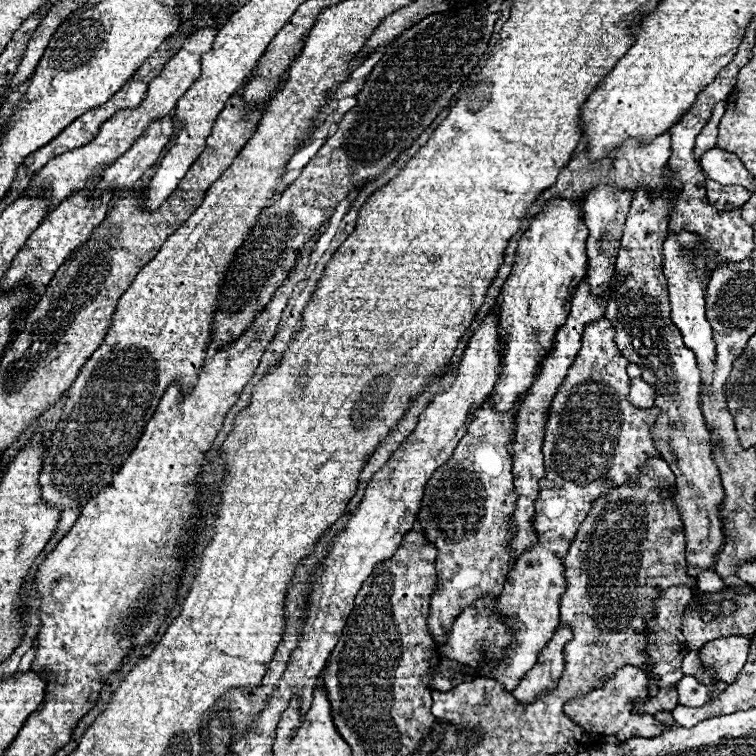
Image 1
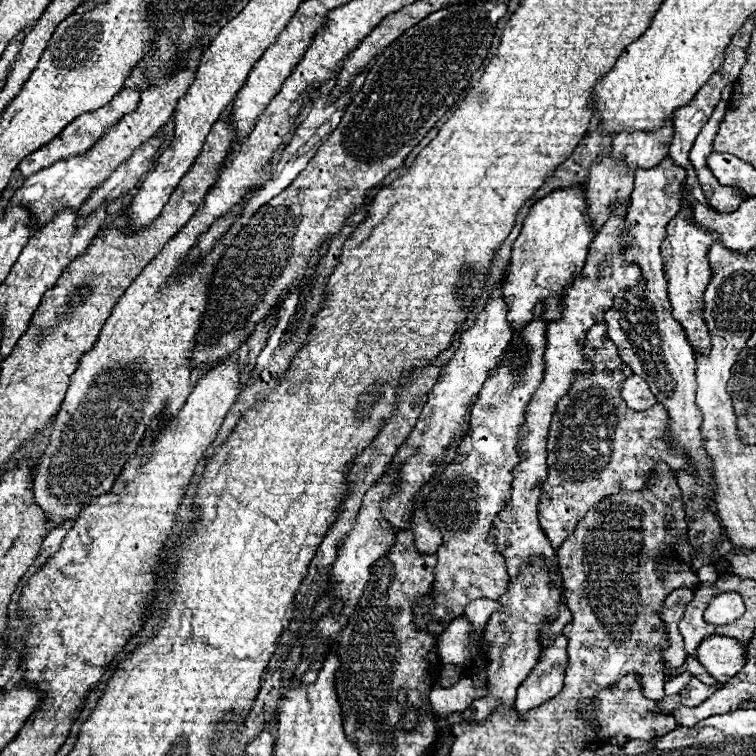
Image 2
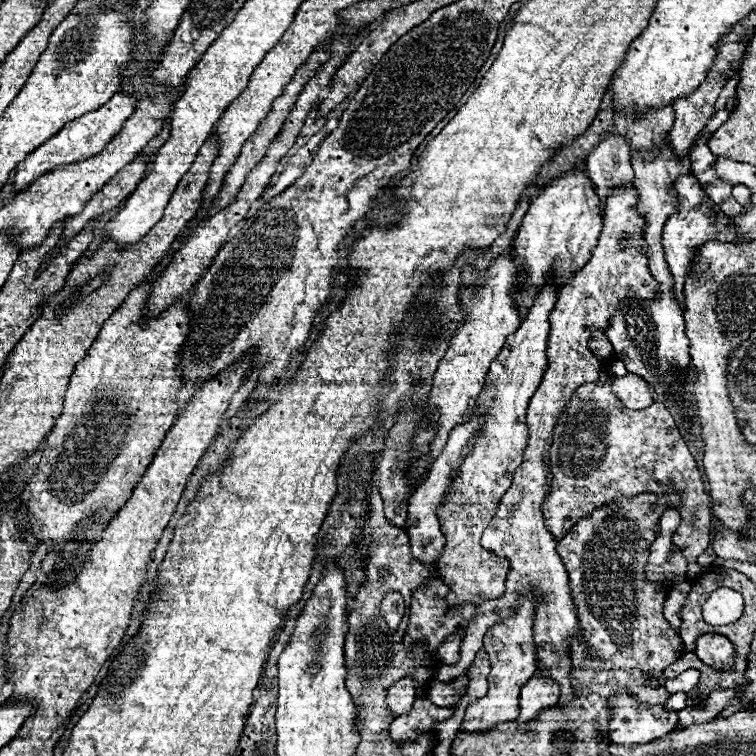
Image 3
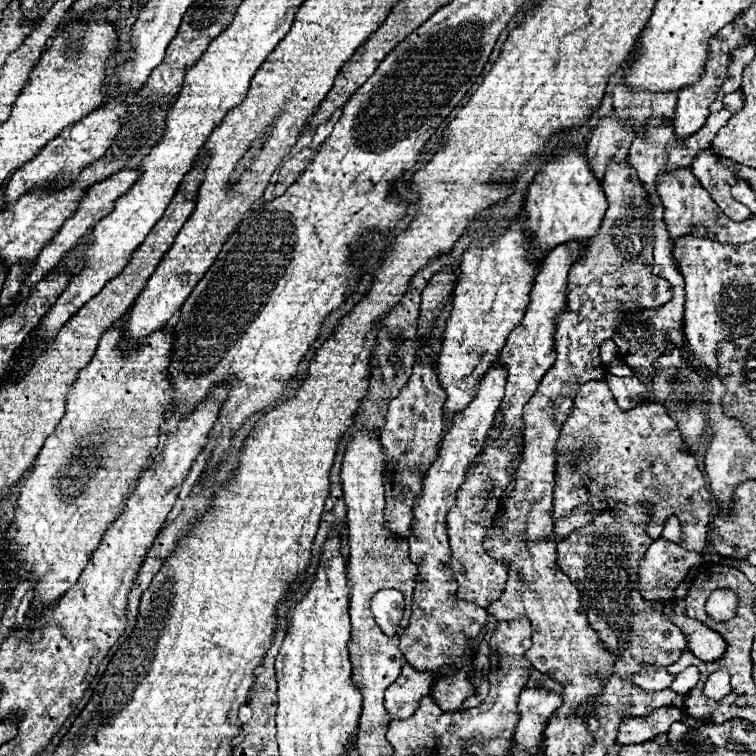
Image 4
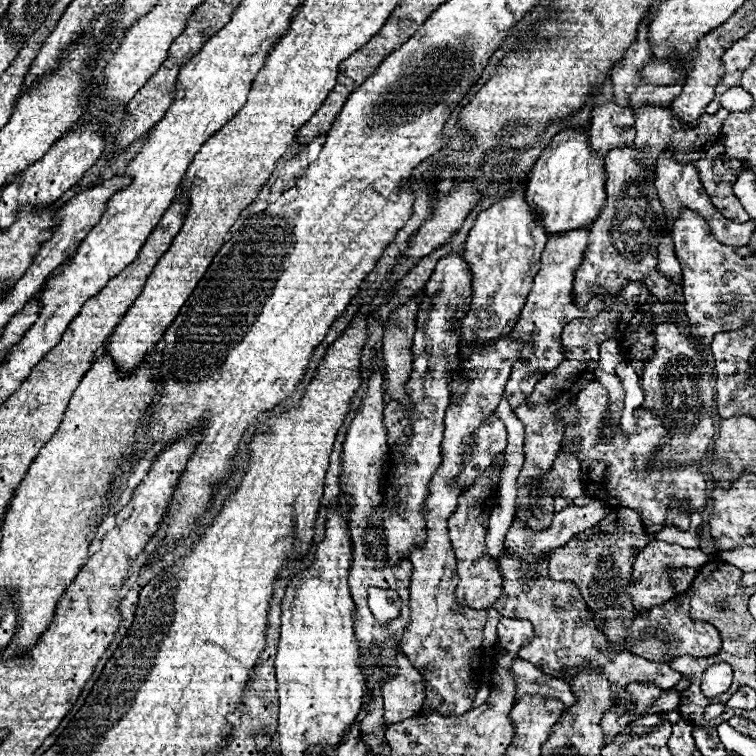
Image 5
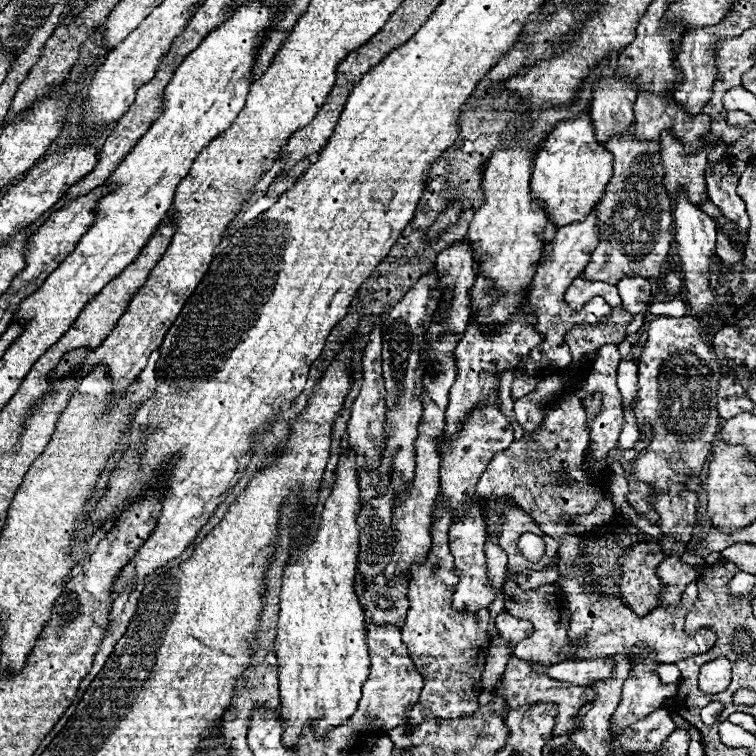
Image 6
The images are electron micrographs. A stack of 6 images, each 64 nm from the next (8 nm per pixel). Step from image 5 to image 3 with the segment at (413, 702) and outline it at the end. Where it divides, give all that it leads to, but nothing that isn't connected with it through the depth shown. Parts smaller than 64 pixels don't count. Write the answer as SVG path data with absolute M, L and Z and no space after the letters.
M402 678L388 690L386 702L388 702L388 706L390 706L390 710L394 714L402 716L402 714L410 712L414 698L416 698L416 694L414 694L414 680L412 678Z

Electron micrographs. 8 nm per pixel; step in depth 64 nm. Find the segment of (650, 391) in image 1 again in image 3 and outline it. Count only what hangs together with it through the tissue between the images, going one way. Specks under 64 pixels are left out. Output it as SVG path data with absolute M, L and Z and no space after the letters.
M628 374L624 378L616 378L612 390L622 400L624 406L634 408L634 410L644 408L642 402L650 402L650 404L654 402L654 394L650 392L650 386L642 378L638 378L636 374Z

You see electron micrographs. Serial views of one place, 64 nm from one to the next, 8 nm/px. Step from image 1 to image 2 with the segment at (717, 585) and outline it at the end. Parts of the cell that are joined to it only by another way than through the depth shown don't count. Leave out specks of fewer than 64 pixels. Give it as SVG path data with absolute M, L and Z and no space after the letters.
M706 564L706 566L702 566L702 568L698 570L698 580L700 580L702 584L712 586L712 584L718 580L718 574L716 574L716 570L714 570L714 564Z

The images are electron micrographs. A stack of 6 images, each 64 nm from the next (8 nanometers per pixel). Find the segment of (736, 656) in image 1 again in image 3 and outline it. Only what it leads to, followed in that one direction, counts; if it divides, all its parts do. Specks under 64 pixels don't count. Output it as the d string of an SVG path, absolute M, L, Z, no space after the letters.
M704 634L696 642L696 656L720 672L730 672L734 666L734 644L720 634Z

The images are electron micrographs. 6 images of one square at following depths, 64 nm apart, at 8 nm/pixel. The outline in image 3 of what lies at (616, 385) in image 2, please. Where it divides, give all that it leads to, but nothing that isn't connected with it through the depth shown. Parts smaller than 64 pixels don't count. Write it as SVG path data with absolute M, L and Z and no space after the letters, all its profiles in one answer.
M596 330L592 334L590 350L594 350L594 356L602 362L602 374L596 382L578 386L578 390L574 390L574 394L570 396L570 402L566 404L566 410L562 410L562 414L558 416L558 426L554 426L554 442L550 446L552 486L542 504L546 526L556 540L562 540L580 518L590 514L590 510L622 496L630 498L644 492L662 494L666 490L666 484L672 484L680 490L680 498L682 498L682 504L678 508L682 522L674 534L674 544L678 546L678 550L682 550L682 554L686 554L688 578L698 578L702 566L696 564L696 558L704 554L710 544L708 530L712 522L712 508L710 508L710 496L704 492L704 482L702 482L700 470L696 468L696 460L690 454L686 442L682 442L682 434L678 432L678 426L664 404L654 402L641 410L628 410L614 396L612 392L614 374L610 372L610 366L614 362L614 354L612 354L614 350L604 332Z

